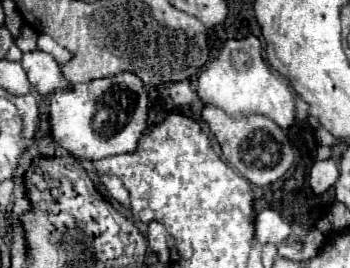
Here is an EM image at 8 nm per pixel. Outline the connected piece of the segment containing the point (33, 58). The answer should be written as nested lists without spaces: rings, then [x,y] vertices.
[[[36,50],[36,52],[24,54],[20,64],[26,70],[32,88],[40,96],[48,96],[48,94],[54,94],[56,90],[72,86],[72,82],[62,76],[58,62],[46,52]]]

